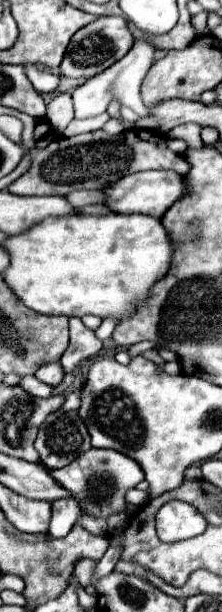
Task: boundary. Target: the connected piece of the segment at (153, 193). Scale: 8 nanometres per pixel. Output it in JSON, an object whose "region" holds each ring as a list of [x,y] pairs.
{"region":[[[149,170],[149,172],[129,174],[127,178],[113,182],[109,186],[109,190],[105,190],[107,206],[113,212],[119,212],[119,214],[135,214],[137,212],[137,214],[149,214],[155,218],[161,218],[165,214],[165,210],[171,208],[177,200],[181,200],[187,192],[189,190],[185,186],[185,178],[171,170]]]}

